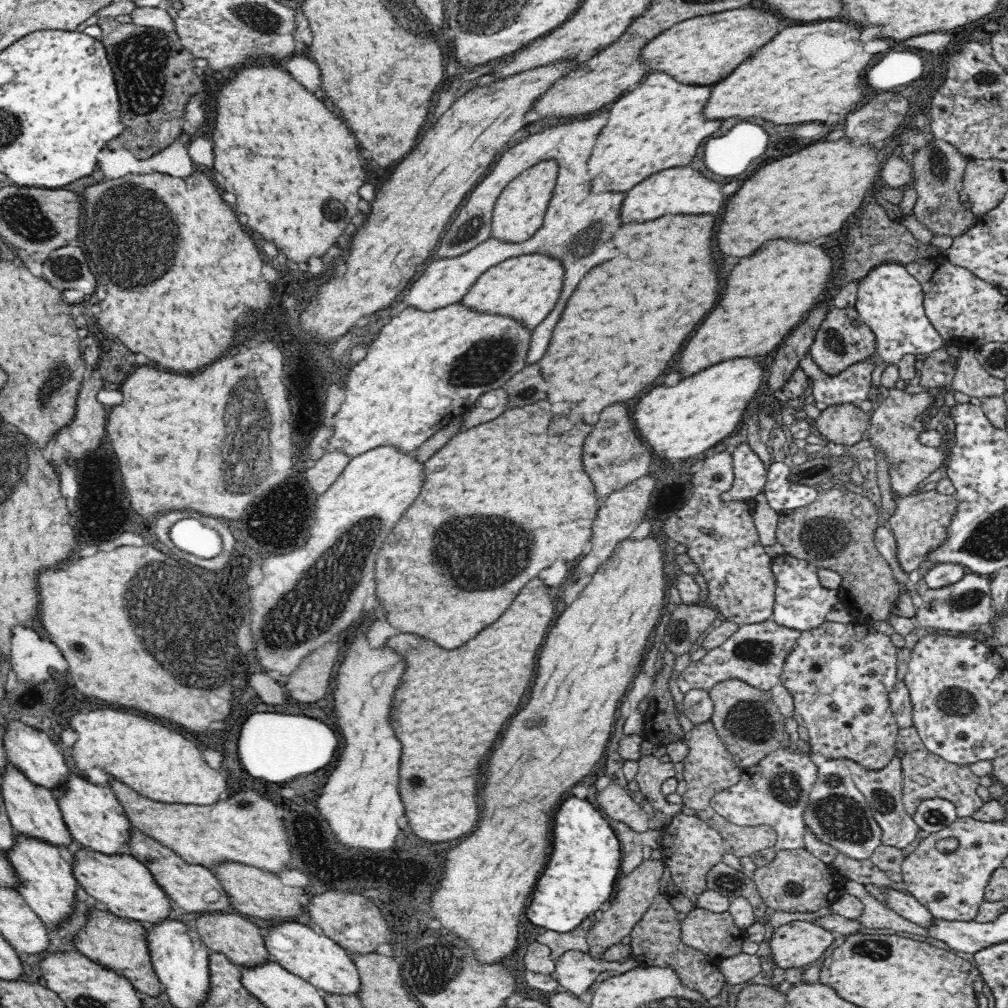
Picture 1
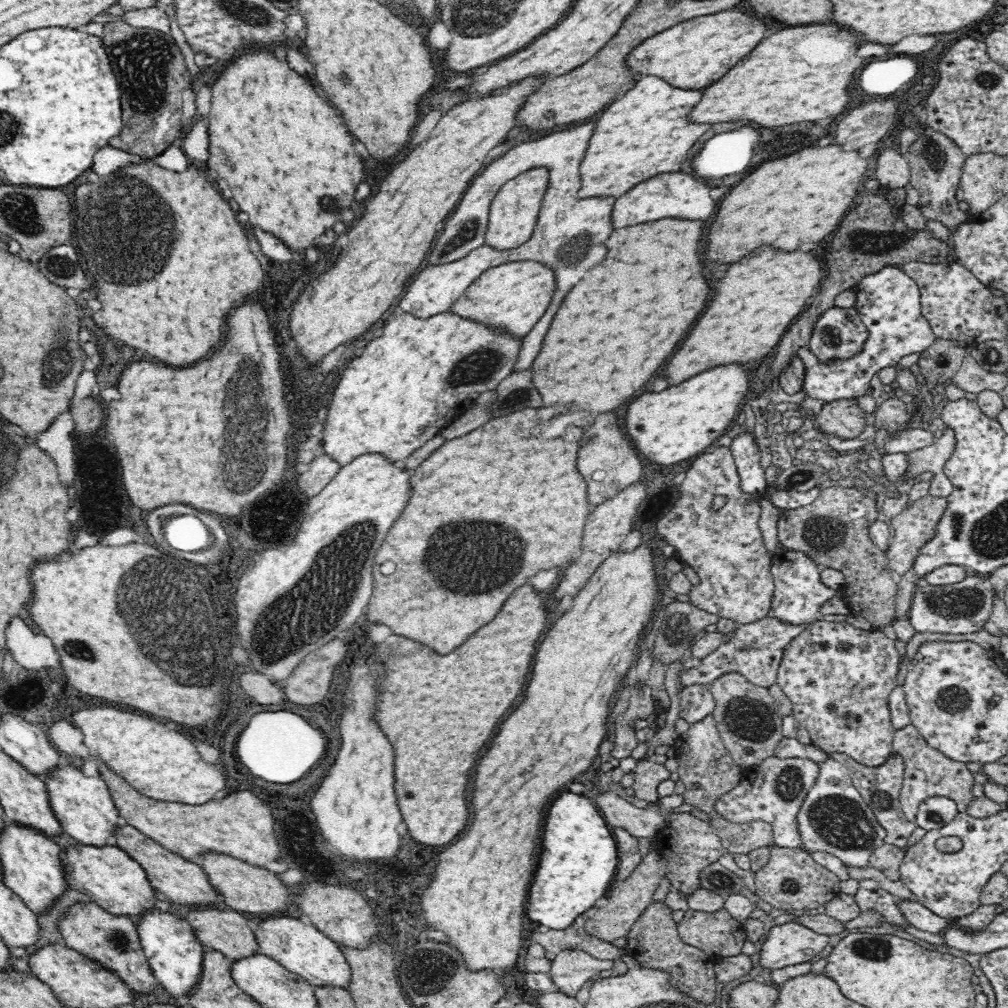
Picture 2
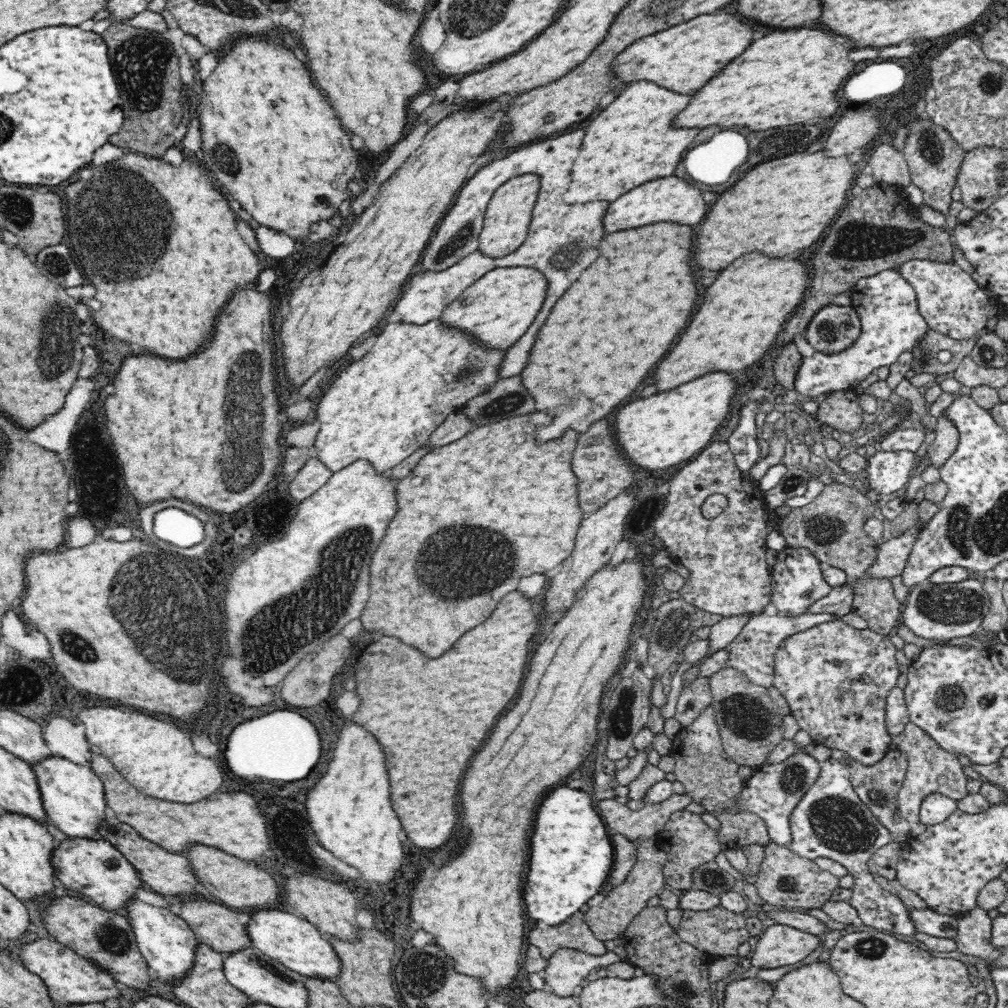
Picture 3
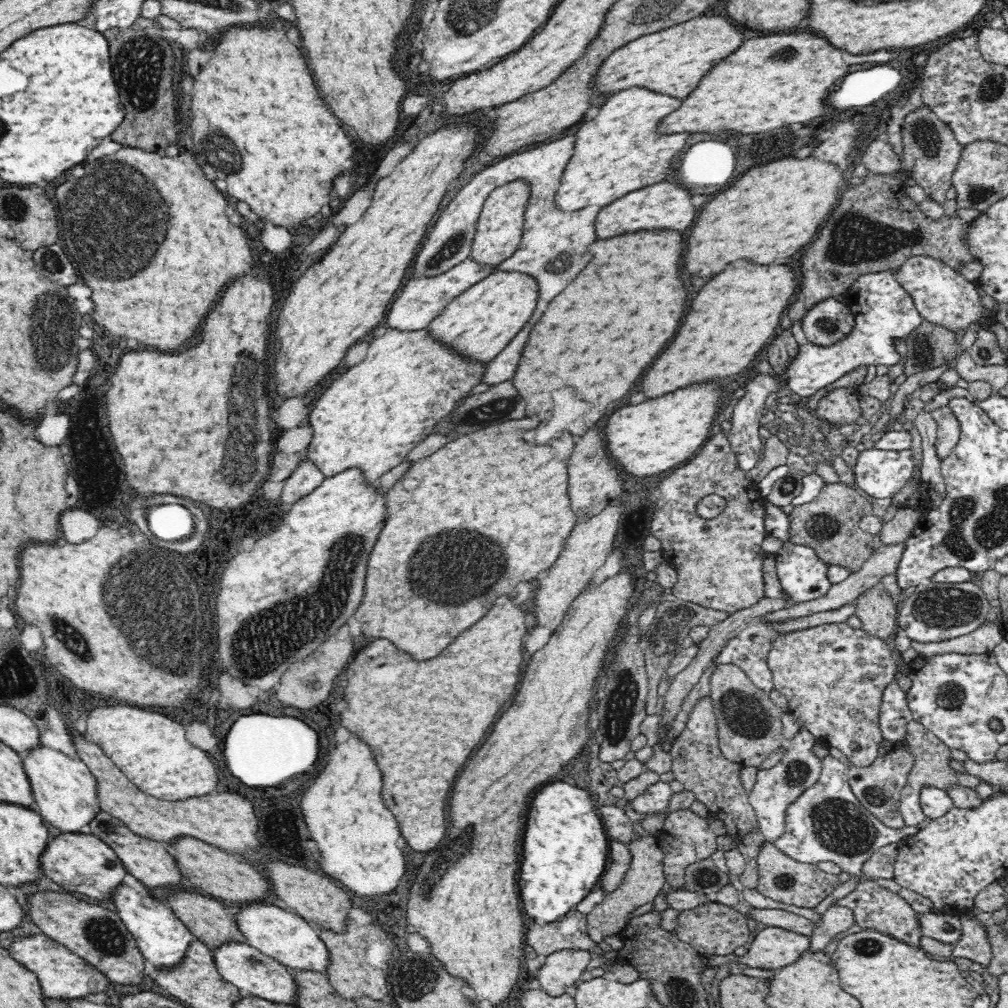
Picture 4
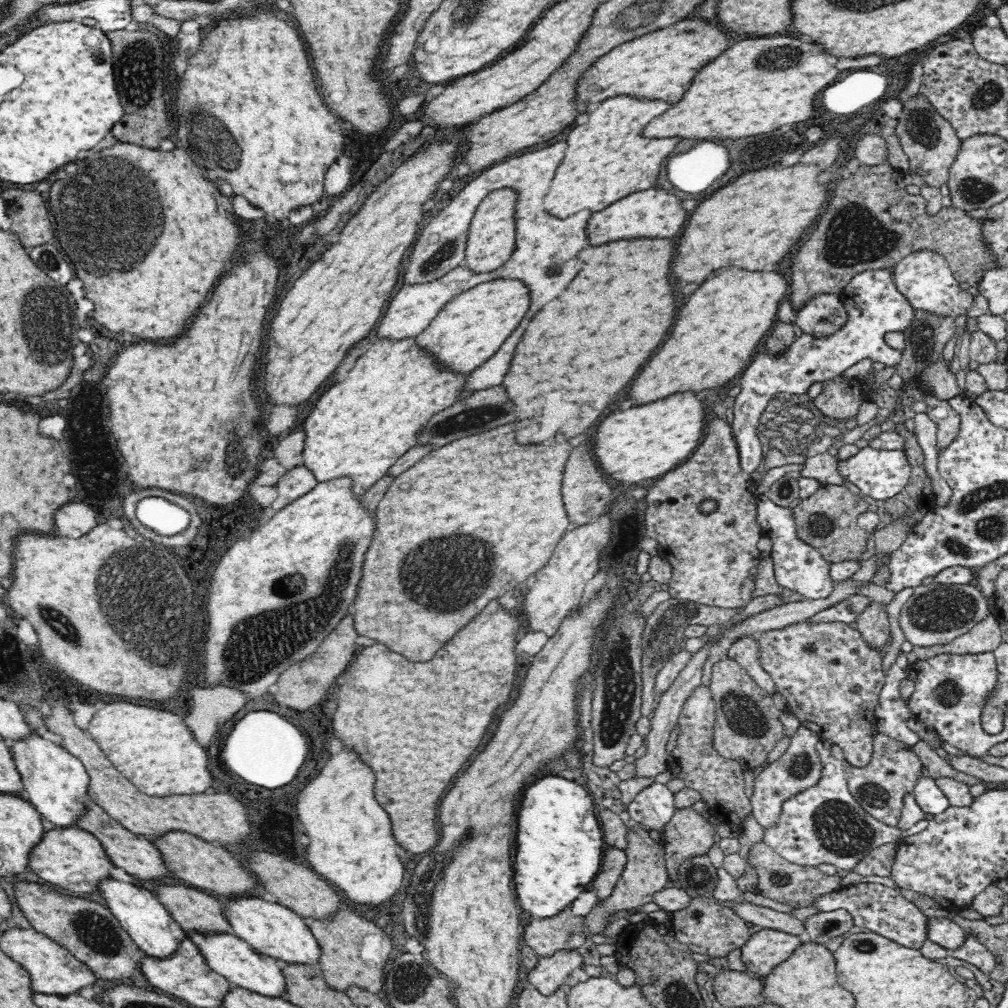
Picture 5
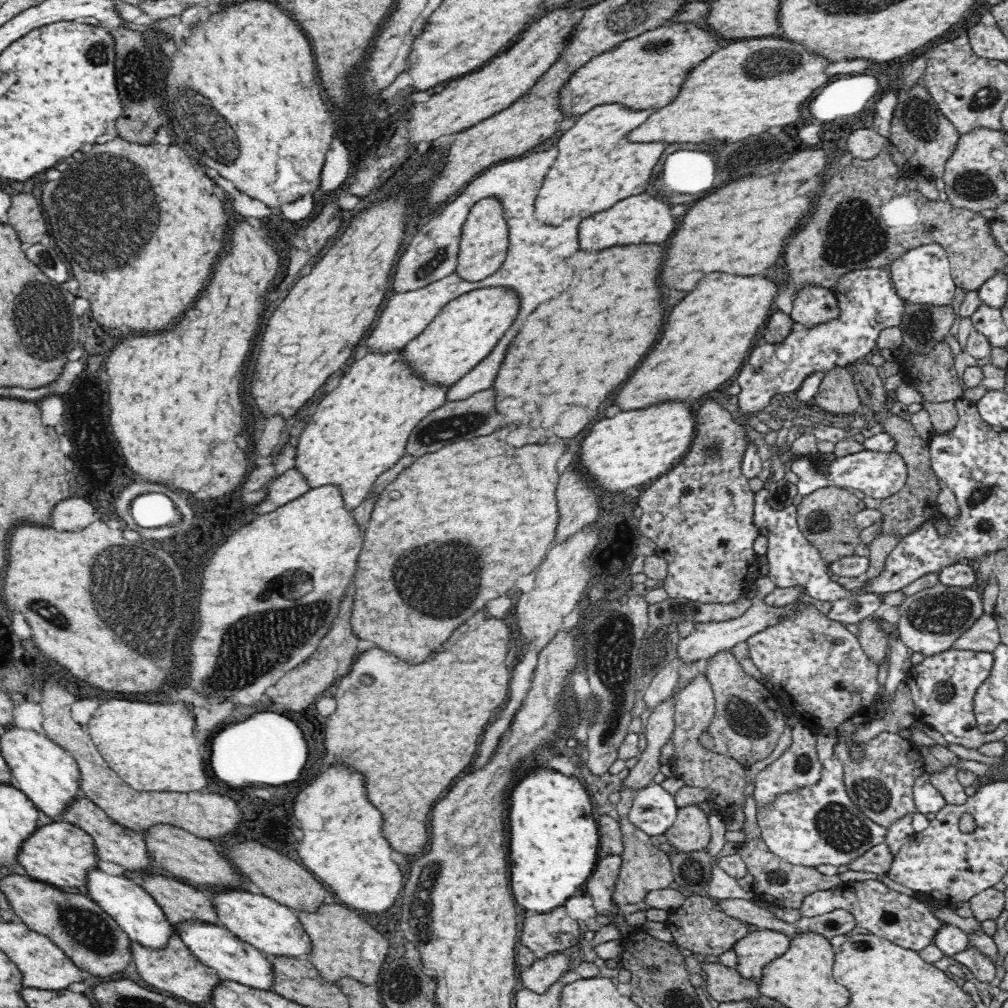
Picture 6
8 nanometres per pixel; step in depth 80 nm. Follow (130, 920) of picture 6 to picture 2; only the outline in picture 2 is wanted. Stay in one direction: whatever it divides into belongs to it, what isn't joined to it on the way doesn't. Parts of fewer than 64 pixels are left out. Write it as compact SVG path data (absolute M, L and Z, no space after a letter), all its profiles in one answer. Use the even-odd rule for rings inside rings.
M148 908L138 914L136 923L138 939L148 964L159 984L174 997L186 997L196 986L202 972L202 950L204 945L194 934L191 924L180 919L175 911L164 912Z

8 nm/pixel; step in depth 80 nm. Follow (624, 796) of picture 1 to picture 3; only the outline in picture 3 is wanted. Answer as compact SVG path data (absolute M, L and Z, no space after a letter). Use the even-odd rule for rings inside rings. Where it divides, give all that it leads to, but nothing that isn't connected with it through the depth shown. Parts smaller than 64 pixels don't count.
M685 792L674 793L663 803L644 806L637 811L618 803L616 799L601 800L597 810L611 834L620 833L630 841L636 840L638 836L647 836L649 840L653 840L663 831L671 814L686 808L691 802L693 800Z

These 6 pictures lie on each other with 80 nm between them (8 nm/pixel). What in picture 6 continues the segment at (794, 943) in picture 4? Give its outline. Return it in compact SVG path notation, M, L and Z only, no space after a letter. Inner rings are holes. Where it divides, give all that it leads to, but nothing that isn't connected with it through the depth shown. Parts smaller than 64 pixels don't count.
M751 928L744 938L734 942L735 969L743 978L759 977L762 968L782 956L790 946L790 937L764 928Z

